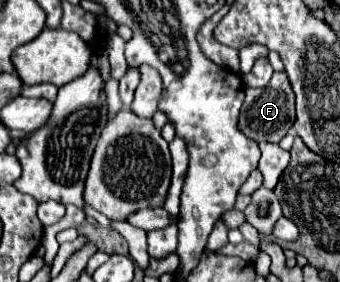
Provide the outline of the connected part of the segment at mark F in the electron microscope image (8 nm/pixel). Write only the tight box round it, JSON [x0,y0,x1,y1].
[239,73,295,143]

